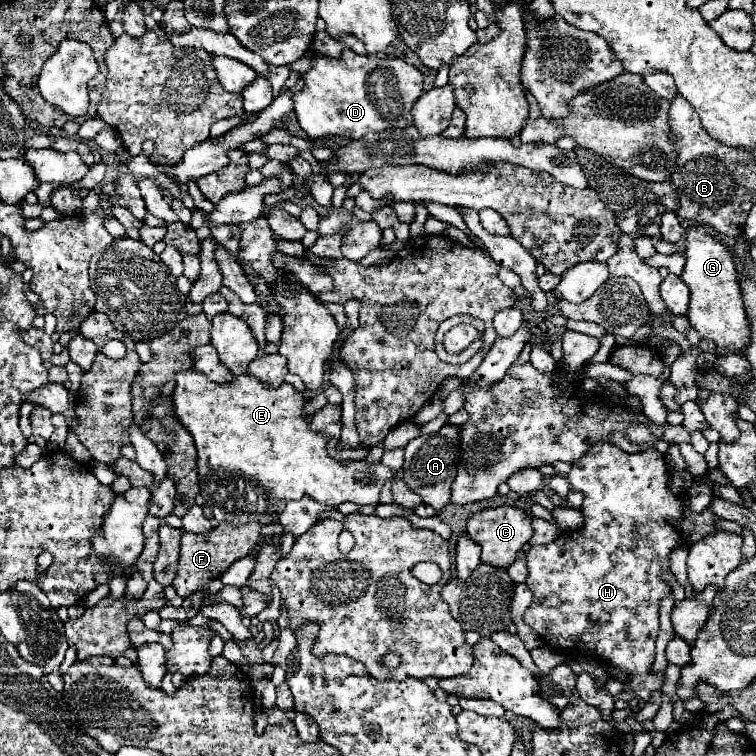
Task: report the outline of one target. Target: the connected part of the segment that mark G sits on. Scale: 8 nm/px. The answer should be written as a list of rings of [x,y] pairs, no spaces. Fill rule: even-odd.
[[[696,224],[686,230],[684,240],[686,266],[680,278],[690,288],[690,308],[688,320],[702,338],[714,340],[720,348],[720,356],[728,352],[742,352],[750,342],[750,326],[746,312],[742,308],[742,294],[738,290],[738,274],[732,252],[714,236],[710,236],[704,226]]]

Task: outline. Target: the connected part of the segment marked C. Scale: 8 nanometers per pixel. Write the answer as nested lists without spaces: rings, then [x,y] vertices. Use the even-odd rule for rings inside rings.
[[[496,506],[486,508],[482,512],[476,512],[468,520],[468,536],[480,544],[482,548],[482,562],[496,566],[496,568],[508,568],[516,560],[516,552],[532,538],[532,524],[530,514],[516,506]]]

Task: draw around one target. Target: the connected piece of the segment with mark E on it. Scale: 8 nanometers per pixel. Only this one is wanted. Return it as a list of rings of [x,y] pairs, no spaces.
[[[186,370],[176,374],[176,390],[174,390],[174,404],[180,422],[188,428],[194,436],[194,444],[198,450],[198,484],[200,496],[212,508],[214,518],[226,524],[246,524],[246,522],[260,522],[260,524],[274,524],[278,514],[286,508],[290,500],[310,496],[320,504],[326,506],[340,506],[342,502],[356,502],[356,504],[380,504],[380,490],[382,486],[394,478],[394,472],[384,464],[368,464],[366,460],[354,460],[346,466],[336,462],[328,456],[326,444],[328,436],[322,432],[312,432],[310,420],[312,414],[304,414],[304,404],[308,402],[300,392],[294,390],[290,384],[282,384],[280,388],[272,390],[258,382],[250,374],[236,376],[234,384],[214,384],[204,374],[196,370]]]

